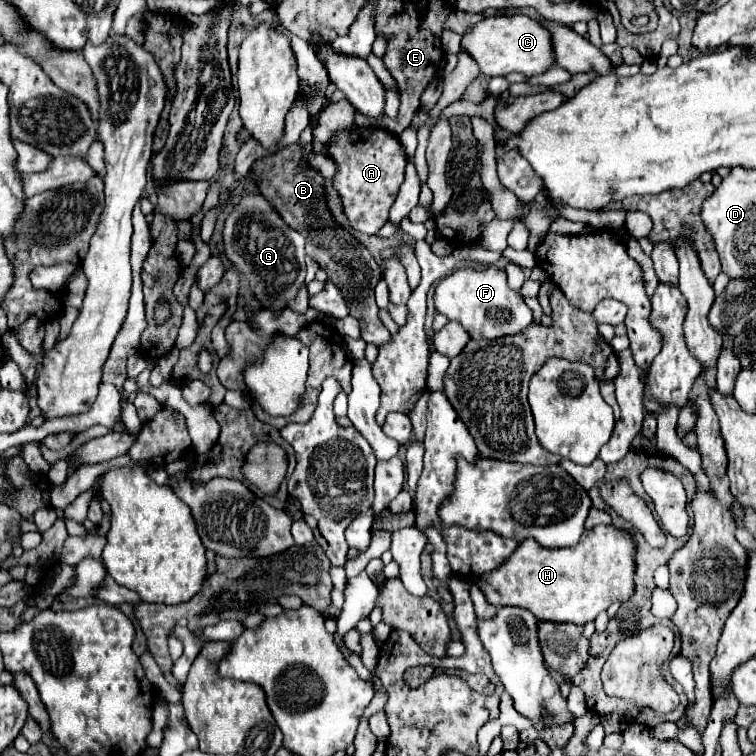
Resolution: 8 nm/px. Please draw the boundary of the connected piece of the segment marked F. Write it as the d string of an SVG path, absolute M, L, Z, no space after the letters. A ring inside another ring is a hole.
M462 267L444 277L434 291L436 311L452 321L458 321L472 339L498 339L504 335L518 335L532 323L532 309L524 303L522 295L506 285L504 269L488 267Z

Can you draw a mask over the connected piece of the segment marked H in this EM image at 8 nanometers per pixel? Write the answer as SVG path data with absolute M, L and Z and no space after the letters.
M596 525L590 531L582 533L582 539L576 547L568 549L546 549L534 539L526 539L518 545L518 549L510 555L506 563L498 569L480 575L474 583L484 591L486 599L496 607L516 605L532 611L540 621L550 623L576 623L586 625L598 617L598 613L606 611L612 603L626 603L632 597L636 577L636 541L632 541L632 533L618 529L614 525Z

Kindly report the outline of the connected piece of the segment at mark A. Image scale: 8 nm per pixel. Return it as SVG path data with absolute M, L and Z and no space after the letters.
M352 129L330 139L330 157L338 163L334 187L342 197L344 211L354 229L376 235L388 221L388 211L396 199L396 191L404 181L406 157L396 137L382 129Z

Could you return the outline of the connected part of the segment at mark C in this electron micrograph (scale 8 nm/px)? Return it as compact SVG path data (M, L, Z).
M494 15L476 23L468 35L462 37L462 47L476 59L480 65L480 73L488 77L500 77L512 71L518 71L526 77L540 75L554 65L552 51L552 35L538 21L526 15Z

